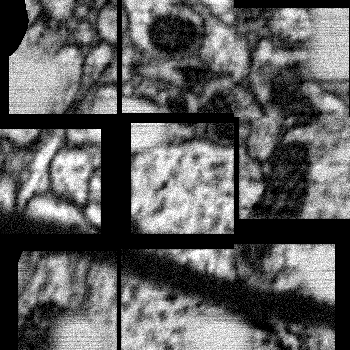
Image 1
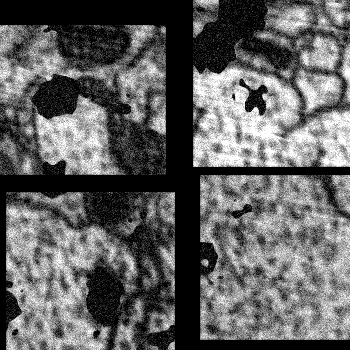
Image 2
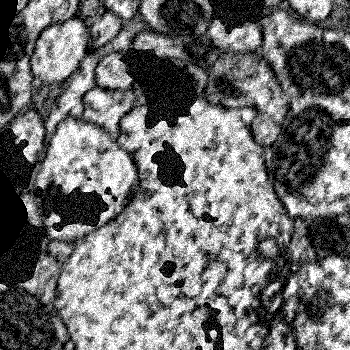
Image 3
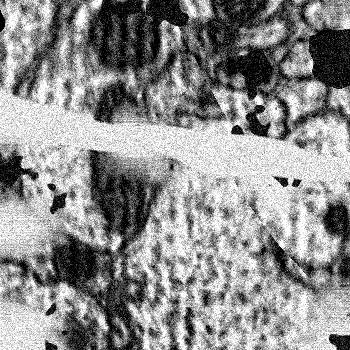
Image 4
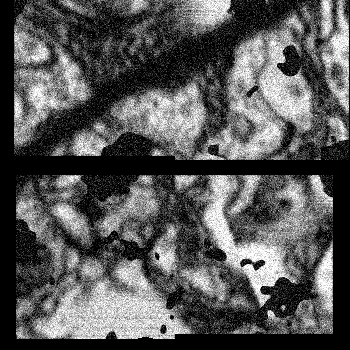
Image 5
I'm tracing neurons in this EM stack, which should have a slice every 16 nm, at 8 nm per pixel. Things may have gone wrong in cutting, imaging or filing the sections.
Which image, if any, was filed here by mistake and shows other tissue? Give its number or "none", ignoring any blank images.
5

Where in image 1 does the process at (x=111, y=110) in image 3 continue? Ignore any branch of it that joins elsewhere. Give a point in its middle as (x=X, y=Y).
(x=71, y=173)

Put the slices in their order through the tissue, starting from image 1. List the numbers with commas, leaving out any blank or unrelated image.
1, 3, 4, 2

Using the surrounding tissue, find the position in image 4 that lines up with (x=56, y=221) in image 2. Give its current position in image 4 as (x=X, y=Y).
(x=26, y=278)

